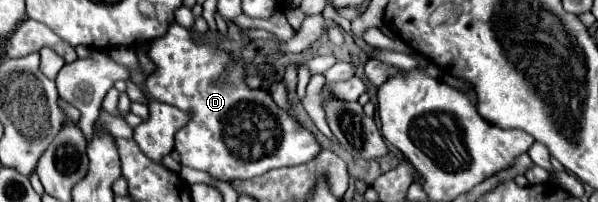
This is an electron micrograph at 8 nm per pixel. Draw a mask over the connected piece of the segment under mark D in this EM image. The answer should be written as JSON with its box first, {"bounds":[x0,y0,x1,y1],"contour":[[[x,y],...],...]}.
{"bounds":[144,22,322,182],"contour":[[[172,22],[164,36],[152,40],[148,56],[158,66],[158,70],[146,78],[144,92],[148,92],[152,100],[192,112],[192,120],[176,134],[174,144],[174,148],[182,156],[184,166],[194,170],[206,170],[214,178],[224,182],[234,178],[246,180],[266,174],[272,168],[304,164],[322,150],[318,138],[306,126],[302,126],[302,122],[298,122],[286,110],[282,110],[266,90],[250,90],[244,84],[244,68],[234,64],[230,60],[230,54],[210,44],[194,40],[190,32],[178,22]]]}

